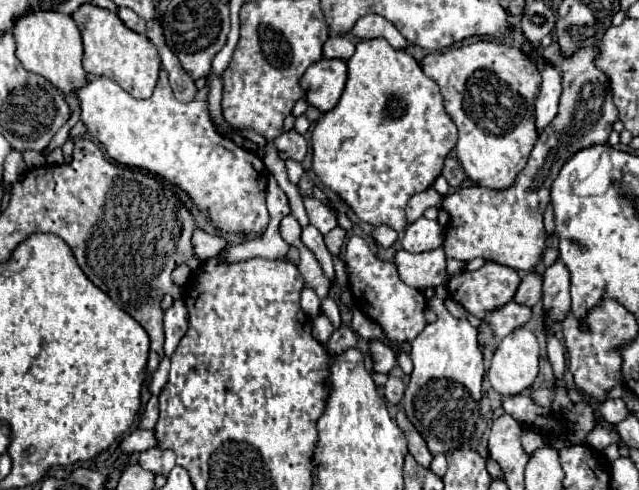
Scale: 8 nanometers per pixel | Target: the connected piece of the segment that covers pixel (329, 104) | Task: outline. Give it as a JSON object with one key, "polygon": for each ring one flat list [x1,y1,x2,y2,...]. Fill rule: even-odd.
{"polygon":[[321,59,305,71,301,87,305,91,307,103,317,107,321,113,327,113,337,105,345,81,347,81,345,61]]}

